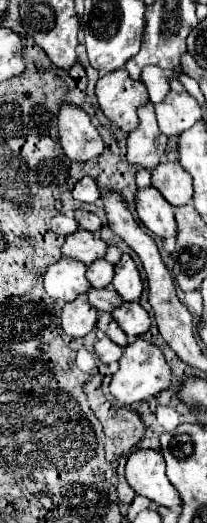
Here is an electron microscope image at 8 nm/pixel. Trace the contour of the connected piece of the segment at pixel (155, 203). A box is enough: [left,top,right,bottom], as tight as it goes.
[135,187,177,239]

